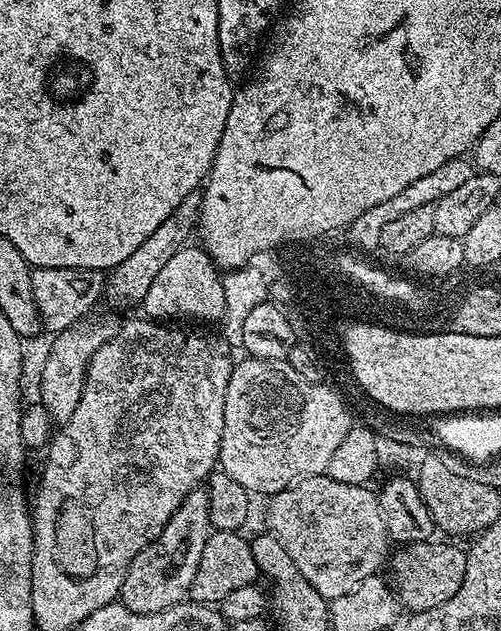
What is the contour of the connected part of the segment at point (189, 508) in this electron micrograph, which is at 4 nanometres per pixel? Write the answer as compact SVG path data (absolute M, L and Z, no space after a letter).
M202 487L193 489L184 499L184 503L176 507L164 531L160 531L157 539L148 543L148 547L144 547L144 551L140 551L136 559L132 559L124 575L120 594L121 604L128 606L137 614L152 614L187 600L192 579L197 575L205 541L211 532L206 490Z

